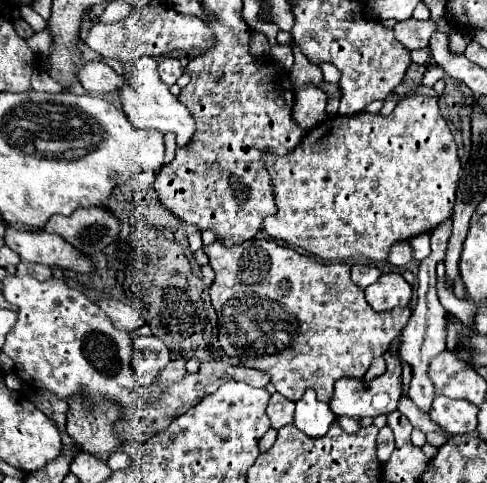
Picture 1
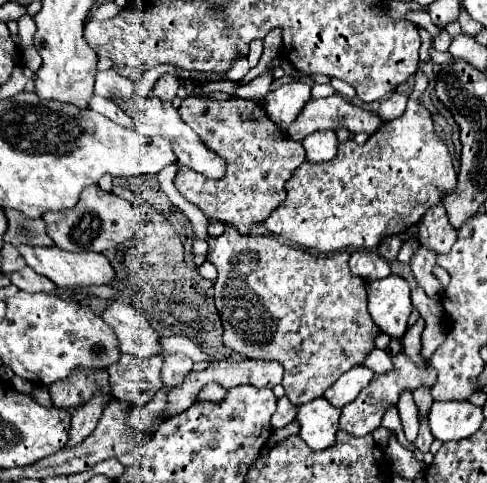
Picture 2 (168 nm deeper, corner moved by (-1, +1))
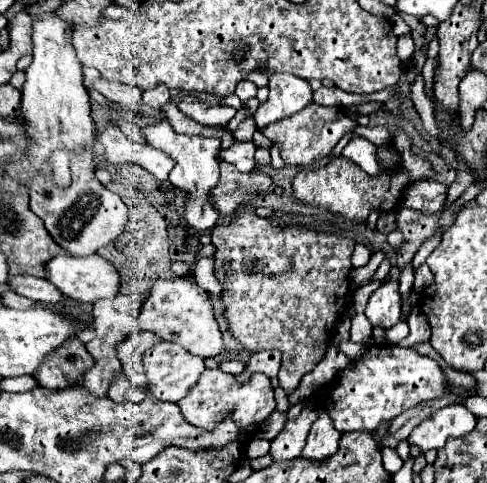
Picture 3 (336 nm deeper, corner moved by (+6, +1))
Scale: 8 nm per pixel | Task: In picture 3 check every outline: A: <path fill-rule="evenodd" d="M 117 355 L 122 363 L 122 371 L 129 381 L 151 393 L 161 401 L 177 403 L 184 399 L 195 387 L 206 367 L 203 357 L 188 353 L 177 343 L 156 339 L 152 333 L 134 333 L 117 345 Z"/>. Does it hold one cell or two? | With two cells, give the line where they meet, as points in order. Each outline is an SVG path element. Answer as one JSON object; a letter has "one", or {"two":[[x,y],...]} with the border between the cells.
{"A":{"two":[[160,342],[149,347],[143,354],[142,361],[147,390]]}}

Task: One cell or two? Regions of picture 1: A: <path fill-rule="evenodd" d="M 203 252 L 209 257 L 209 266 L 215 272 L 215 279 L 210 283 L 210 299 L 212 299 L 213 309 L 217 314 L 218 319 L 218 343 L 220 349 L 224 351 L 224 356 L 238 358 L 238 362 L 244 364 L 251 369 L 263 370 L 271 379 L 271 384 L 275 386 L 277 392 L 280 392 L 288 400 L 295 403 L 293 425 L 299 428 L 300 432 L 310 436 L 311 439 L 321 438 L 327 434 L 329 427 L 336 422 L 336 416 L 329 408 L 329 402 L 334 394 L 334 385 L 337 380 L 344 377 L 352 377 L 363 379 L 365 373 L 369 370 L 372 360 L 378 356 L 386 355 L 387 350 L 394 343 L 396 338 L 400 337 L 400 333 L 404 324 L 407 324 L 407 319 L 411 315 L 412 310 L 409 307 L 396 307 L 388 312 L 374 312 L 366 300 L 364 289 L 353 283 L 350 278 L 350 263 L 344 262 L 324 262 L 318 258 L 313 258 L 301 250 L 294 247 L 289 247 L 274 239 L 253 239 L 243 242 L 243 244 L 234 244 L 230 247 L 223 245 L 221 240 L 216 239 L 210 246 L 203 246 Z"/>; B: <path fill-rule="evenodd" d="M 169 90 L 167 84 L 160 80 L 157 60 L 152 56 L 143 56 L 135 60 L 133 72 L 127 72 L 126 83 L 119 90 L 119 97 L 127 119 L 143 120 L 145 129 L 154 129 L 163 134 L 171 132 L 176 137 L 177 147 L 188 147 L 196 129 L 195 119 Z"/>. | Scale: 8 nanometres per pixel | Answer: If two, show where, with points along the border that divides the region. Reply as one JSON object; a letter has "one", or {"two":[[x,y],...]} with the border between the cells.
{"A":{"two":[[293,402],[310,388],[320,401],[327,403]]},"B":"one"}

